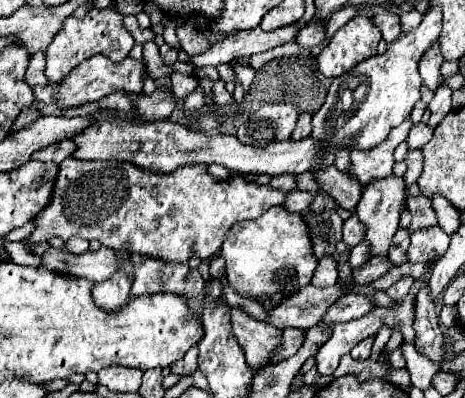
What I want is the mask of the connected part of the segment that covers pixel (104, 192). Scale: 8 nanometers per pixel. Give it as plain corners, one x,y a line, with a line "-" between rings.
65,159
59,165
55,187
51,199
39,215
33,219
33,233
27,237
27,251
33,245
47,243
53,237
69,241
71,237
85,237
87,241
97,239
101,245
111,249
125,249
127,253
139,253
145,257
155,257
165,263
187,263
191,255
203,261
215,253
225,233
233,223
245,219
257,219
269,207
283,203
283,191
275,191
269,185
249,183
243,177
231,177
227,181
217,181
207,173
207,167
179,167
173,173
155,173
151,169
141,169
129,161
91,161
83,163
79,159

